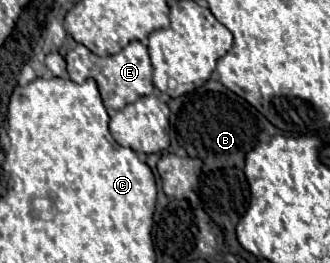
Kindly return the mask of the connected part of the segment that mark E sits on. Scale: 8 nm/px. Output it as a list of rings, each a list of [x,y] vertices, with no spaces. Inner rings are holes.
[[[131,41],[125,49],[121,49],[117,55],[111,55],[111,57],[89,55],[89,57],[83,57],[83,59],[85,59],[85,65],[89,67],[89,75],[97,81],[103,99],[105,99],[105,89],[111,87],[111,105],[105,105],[105,107],[123,109],[125,105],[137,101],[139,97],[151,95],[153,89],[155,89],[153,81],[151,81],[153,67],[151,67],[151,61],[149,61],[149,53],[147,53],[147,47],[139,41]]]

